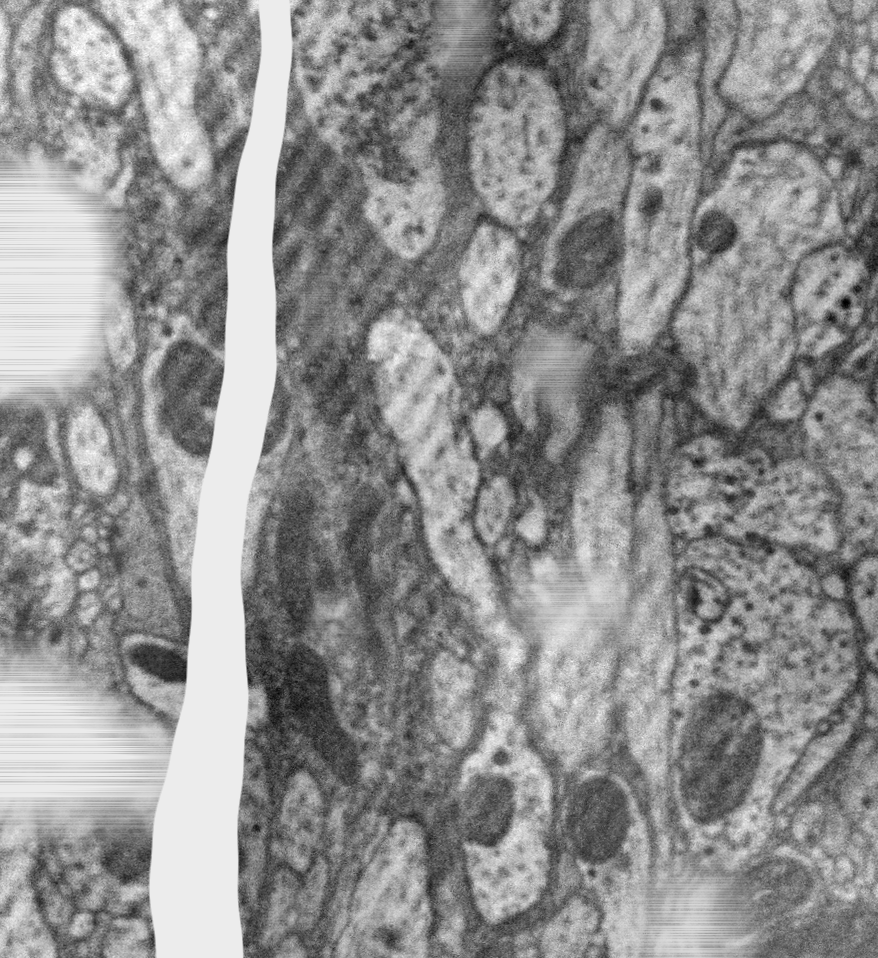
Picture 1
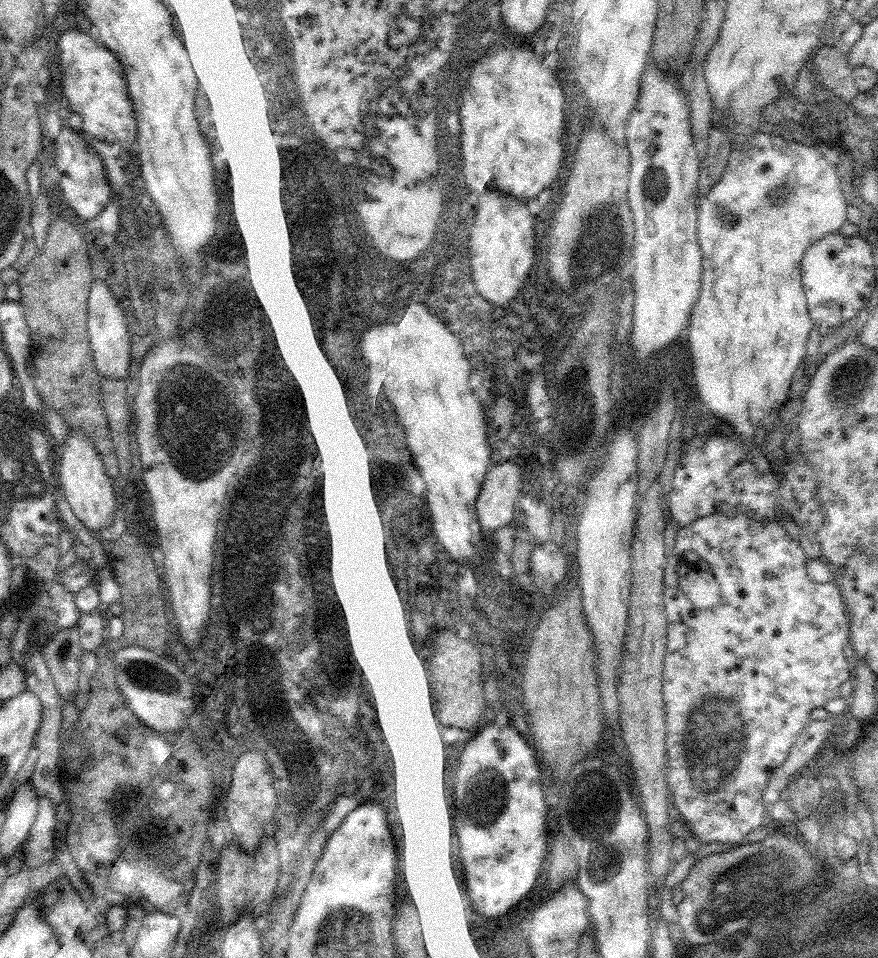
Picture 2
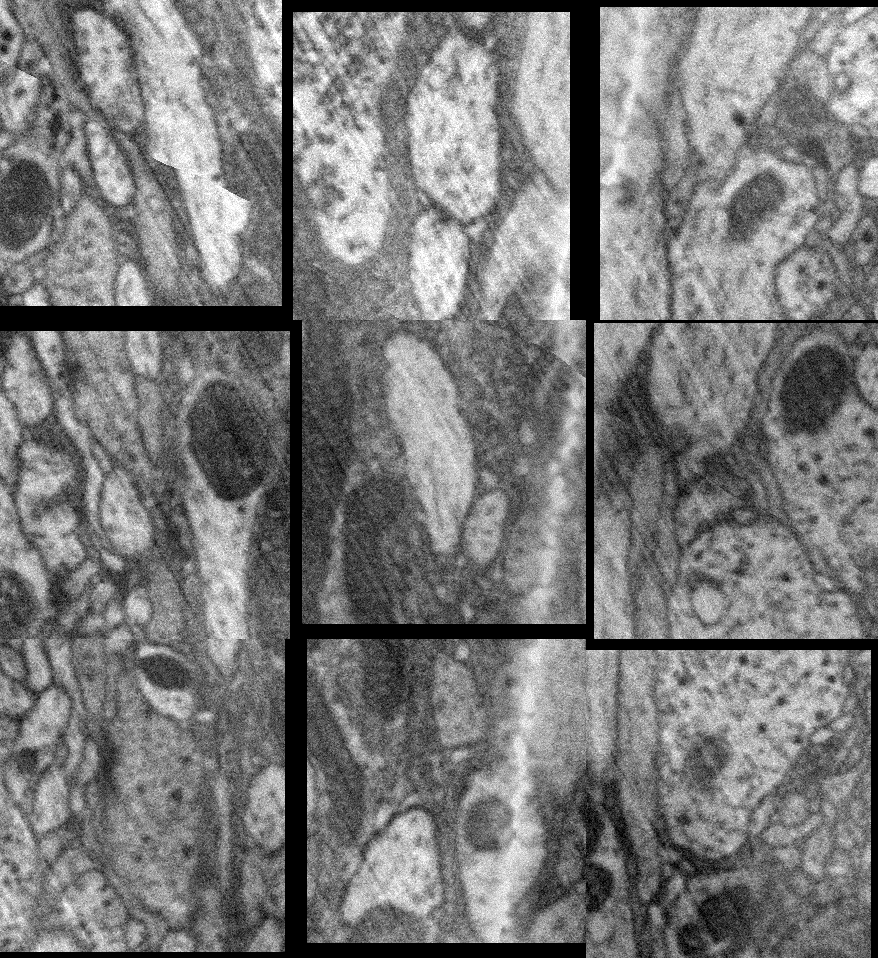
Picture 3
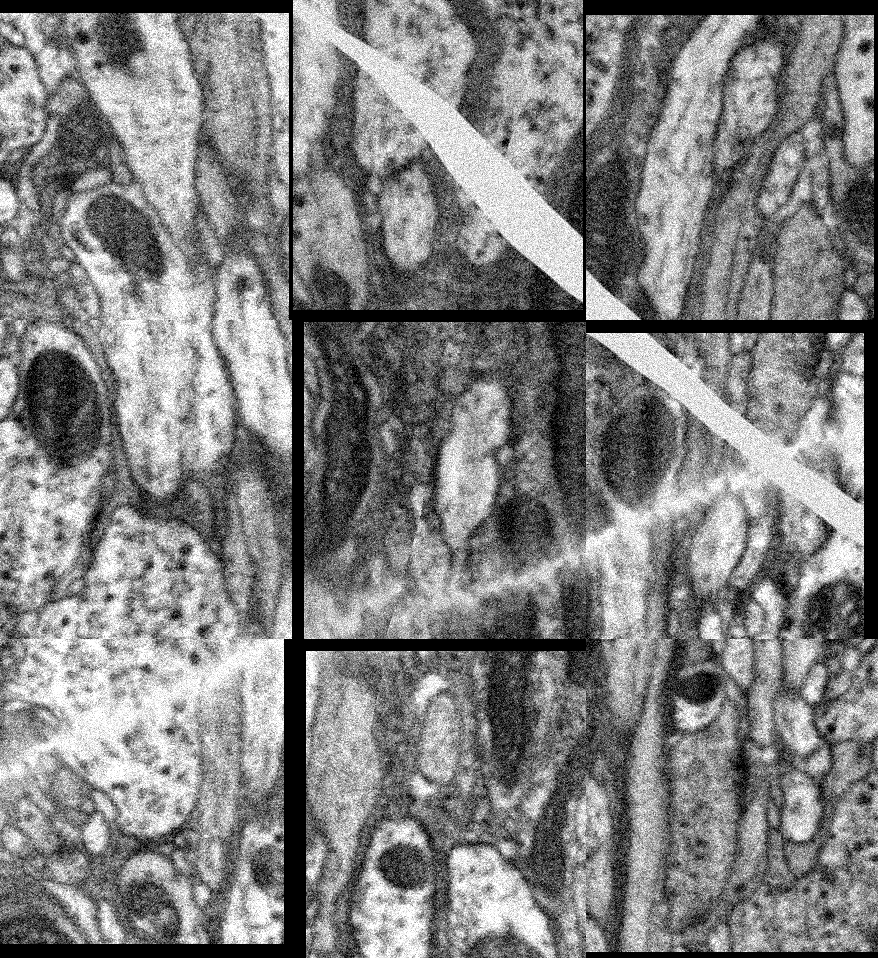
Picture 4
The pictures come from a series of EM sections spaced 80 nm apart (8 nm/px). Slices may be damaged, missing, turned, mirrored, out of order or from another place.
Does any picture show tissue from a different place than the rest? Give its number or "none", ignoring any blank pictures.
none

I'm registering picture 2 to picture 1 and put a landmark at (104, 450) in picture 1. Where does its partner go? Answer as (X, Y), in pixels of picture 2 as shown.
(97, 468)

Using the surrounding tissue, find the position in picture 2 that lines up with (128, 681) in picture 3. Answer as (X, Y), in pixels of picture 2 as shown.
(100, 683)

